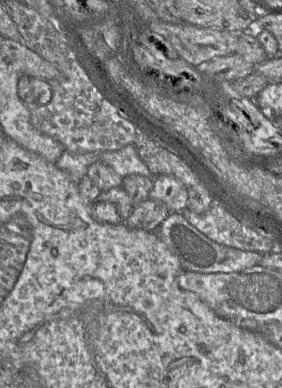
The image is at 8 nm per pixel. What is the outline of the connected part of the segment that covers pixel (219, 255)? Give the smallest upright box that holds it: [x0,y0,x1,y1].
[156,212,262,274]

